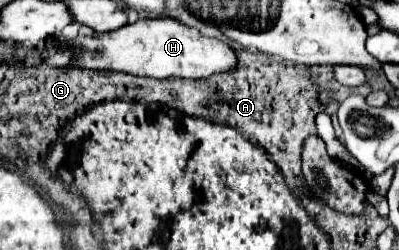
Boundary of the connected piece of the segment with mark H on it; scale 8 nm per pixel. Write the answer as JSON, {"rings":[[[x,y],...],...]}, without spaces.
{"rings":[[[158,17],[152,21],[128,23],[116,31],[96,33],[90,27],[80,27],[78,37],[64,39],[54,37],[52,49],[70,51],[68,67],[88,67],[88,69],[112,69],[124,71],[138,77],[186,77],[186,79],[206,79],[214,73],[232,71],[236,65],[234,51],[216,37],[206,37],[198,29],[188,27],[170,17]]]}

